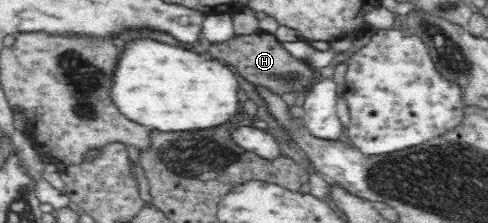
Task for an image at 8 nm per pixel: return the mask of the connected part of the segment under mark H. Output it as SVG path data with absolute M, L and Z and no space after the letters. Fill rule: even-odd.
M263 30L238 37L234 35L222 43L211 43L206 57L222 59L224 63L236 67L242 77L254 86L268 88L279 96L290 93L290 91L303 91L316 76L316 71L312 70L306 62L297 60L287 49L284 49L282 42L278 41L274 34Z

